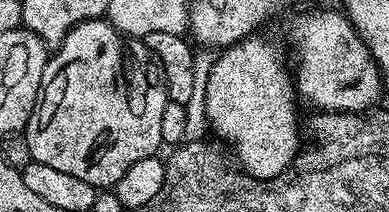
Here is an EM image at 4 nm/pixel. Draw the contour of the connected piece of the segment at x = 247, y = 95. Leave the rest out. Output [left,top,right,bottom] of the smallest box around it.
[205,35,301,181]

